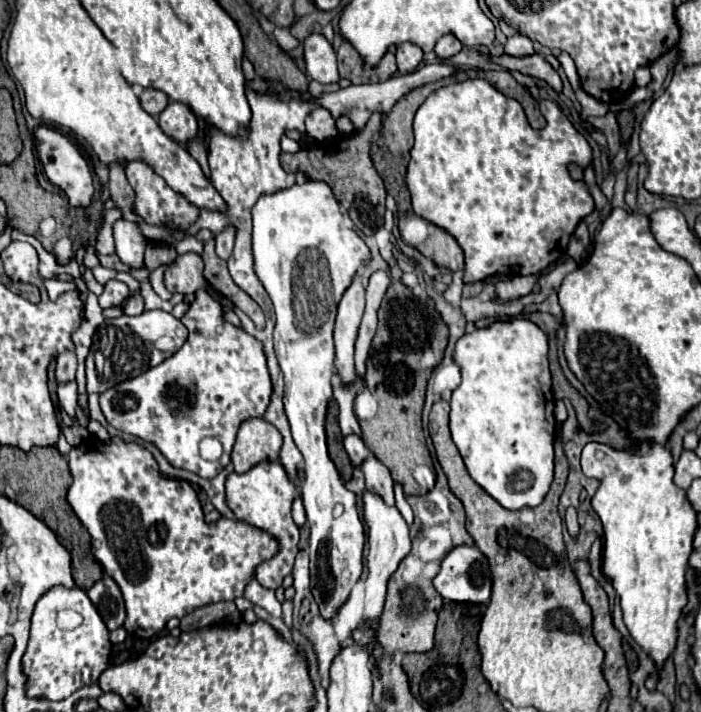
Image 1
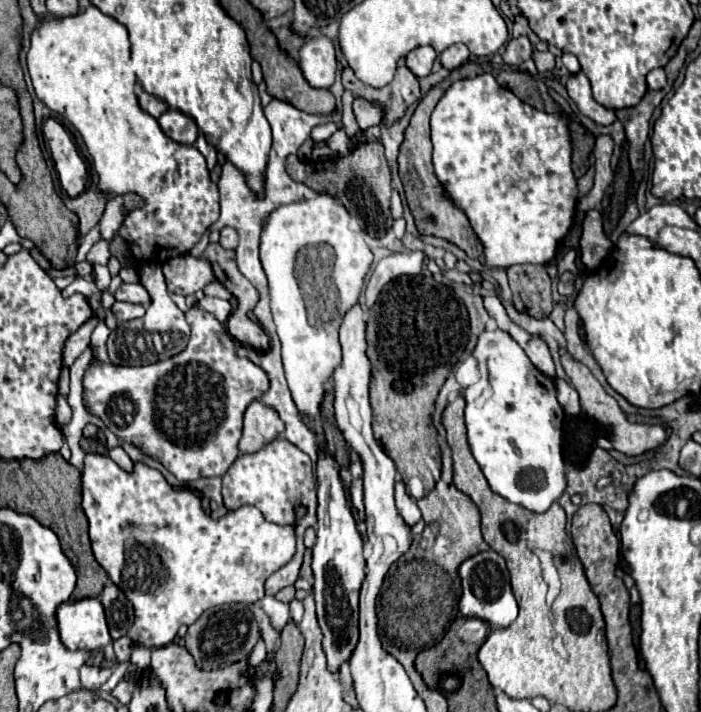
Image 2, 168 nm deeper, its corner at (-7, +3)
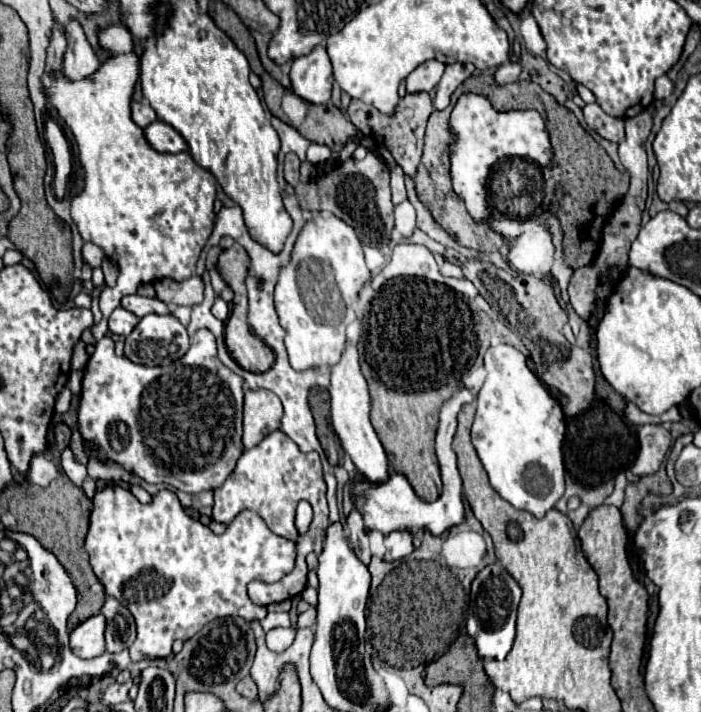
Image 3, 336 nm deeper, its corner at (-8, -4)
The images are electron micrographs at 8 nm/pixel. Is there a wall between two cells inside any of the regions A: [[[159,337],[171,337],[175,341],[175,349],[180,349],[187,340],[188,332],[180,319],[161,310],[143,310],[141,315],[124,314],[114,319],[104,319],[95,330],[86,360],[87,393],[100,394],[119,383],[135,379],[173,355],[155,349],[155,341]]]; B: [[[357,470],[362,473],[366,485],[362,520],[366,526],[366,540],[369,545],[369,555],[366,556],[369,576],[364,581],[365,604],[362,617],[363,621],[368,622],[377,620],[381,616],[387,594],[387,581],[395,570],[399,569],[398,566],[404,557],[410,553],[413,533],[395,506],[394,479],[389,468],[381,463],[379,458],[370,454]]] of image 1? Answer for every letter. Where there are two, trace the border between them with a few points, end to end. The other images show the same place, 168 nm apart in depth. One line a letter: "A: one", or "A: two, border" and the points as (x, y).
A: one
B: two, border (366, 490), (376, 493), (386, 504), (394, 506)

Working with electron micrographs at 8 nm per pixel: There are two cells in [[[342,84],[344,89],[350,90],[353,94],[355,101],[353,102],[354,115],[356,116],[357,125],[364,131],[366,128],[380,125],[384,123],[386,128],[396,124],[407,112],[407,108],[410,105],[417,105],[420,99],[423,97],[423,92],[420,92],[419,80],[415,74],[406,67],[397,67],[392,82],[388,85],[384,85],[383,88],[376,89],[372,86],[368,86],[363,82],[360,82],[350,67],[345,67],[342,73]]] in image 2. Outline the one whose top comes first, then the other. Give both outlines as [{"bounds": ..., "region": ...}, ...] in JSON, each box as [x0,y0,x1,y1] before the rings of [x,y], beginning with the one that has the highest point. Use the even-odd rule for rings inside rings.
[{"bounds":[342,67,423,128],"region":[[[345,67],[342,73],[344,89],[350,90],[355,98],[362,98],[382,106],[382,120],[386,128],[396,124],[407,112],[410,105],[417,105],[423,97],[420,92],[419,80],[415,74],[406,67],[397,67],[392,82],[376,89],[360,82],[350,67]]]},{"bounds":[353,98,383,131],"region":[[[355,98],[353,110],[358,123],[357,125],[362,131],[368,127],[380,125],[383,113],[382,106],[363,100],[362,98]]]}]

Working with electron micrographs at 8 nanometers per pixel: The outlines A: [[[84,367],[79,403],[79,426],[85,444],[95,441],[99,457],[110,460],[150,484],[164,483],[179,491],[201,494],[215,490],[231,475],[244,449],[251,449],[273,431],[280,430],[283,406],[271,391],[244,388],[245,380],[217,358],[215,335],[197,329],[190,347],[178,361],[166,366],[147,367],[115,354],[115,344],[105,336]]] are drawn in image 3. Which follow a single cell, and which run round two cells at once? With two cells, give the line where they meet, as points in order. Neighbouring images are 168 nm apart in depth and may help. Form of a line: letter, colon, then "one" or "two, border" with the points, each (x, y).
A: two, border (246, 389), (243, 394), (241, 416), (241, 442), (244, 448)

